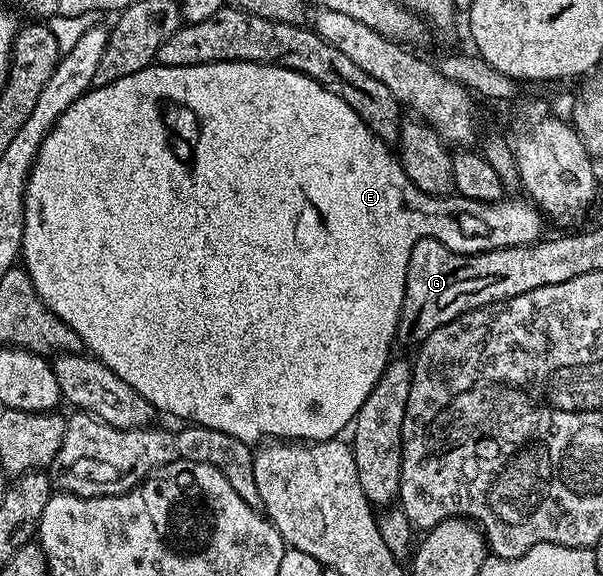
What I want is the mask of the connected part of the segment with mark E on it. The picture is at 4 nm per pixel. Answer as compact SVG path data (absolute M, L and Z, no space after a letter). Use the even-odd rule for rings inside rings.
M217 61L207 65L193 65L192 67L168 67L167 65L153 64L147 69L136 71L132 75L124 75L107 85L91 87L87 93L52 127L52 131L44 139L40 147L38 157L34 160L34 166L30 177L26 181L26 206L24 207L24 235L22 236L21 264L28 271L40 299L59 317L80 335L83 346L97 360L104 362L124 383L128 383L144 399L154 404L155 410L171 413L174 417L183 417L183 422L192 425L212 427L216 431L224 431L236 439L247 443L261 442L263 439L293 439L298 443L317 443L320 441L335 440L342 432L351 428L352 422L357 417L360 407L364 407L364 399L372 395L372 387L380 379L382 372L392 360L390 348L396 345L398 335L398 316L400 307L404 303L404 287L408 275L408 259L412 255L412 249L422 237L434 237L440 243L452 251L458 253L482 253L498 248L516 247L517 245L533 245L543 236L541 212L529 200L526 199L503 199L501 201L477 201L451 195L448 197L433 197L410 184L408 175L404 171L401 160L396 156L395 150L387 142L381 141L374 136L374 132L366 126L364 119L340 99L331 89L325 85L316 83L303 73L297 73L291 69L285 69L279 65L261 65L251 61Z

